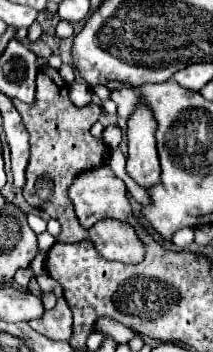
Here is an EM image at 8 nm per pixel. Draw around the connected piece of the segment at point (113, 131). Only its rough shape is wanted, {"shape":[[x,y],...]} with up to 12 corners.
{"shape":[[110,124],[102,132],[110,149],[116,149],[122,141],[122,131]]}

